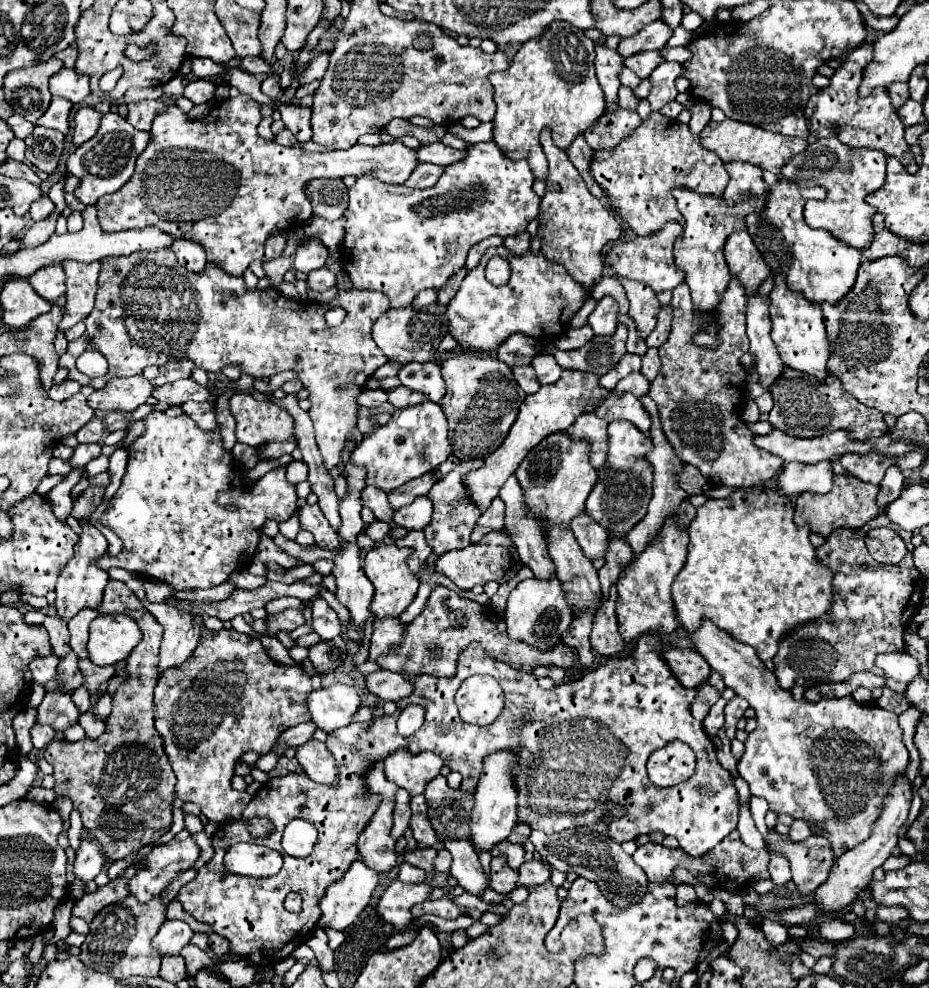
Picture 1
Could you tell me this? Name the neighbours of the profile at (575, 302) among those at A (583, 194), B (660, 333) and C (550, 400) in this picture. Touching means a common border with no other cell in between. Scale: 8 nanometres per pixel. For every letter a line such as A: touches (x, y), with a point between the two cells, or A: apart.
A: touches (566, 271)
B: apart
C: apart

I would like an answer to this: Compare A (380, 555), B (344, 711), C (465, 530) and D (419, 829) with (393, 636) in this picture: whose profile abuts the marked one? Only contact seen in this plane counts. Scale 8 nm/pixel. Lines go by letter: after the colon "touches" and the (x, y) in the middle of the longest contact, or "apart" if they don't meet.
A: touches (385, 617)
B: apart
C: apart
D: apart

